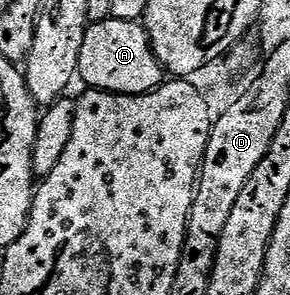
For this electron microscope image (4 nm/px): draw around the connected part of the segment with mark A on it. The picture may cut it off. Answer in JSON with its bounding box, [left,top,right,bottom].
[77,16,164,94]

